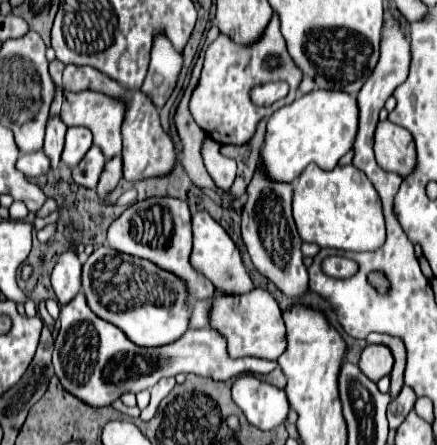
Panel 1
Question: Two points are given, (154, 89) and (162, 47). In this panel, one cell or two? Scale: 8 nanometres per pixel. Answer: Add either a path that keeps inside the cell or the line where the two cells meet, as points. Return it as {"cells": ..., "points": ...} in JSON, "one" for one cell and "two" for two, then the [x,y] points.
{"cells":"one","points":[[166,72]]}

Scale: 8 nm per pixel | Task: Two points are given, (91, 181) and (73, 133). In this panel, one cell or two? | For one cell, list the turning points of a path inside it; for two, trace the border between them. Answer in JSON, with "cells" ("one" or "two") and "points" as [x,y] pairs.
{"cells":"two","points":[[71,167],[76,167],[82,161],[82,158],[85,158],[85,155],[88,153],[88,150],[90,150],[90,148],[93,145]]}

